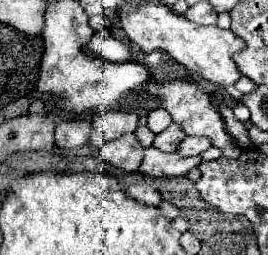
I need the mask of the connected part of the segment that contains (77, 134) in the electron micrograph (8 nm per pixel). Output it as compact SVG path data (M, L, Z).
M64 120L56 126L54 140L58 148L70 150L88 144L90 138L90 120Z

